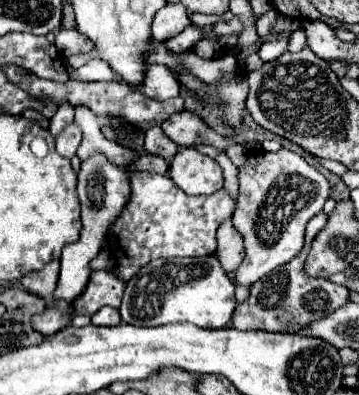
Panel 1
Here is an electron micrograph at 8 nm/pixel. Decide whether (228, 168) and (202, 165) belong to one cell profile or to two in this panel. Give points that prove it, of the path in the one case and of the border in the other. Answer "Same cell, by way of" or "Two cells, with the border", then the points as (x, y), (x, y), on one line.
Two cells, with the border (190, 147), (196, 149), (198, 152), (201, 152), (202, 154), (205, 154), (206, 156), (212, 157), (220, 165), (224, 177), (223, 189)

